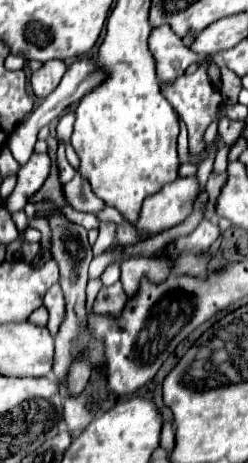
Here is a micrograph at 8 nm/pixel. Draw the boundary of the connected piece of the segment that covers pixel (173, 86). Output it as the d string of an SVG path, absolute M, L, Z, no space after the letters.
M204 55L200 67L196 69L196 73L192 75L184 75L178 77L176 81L168 83L168 87L162 89L164 97L170 101L170 105L174 107L174 111L184 119L186 127L188 127L188 139L190 139L190 155L200 155L206 149L206 141L204 141L204 131L208 129L208 125L216 119L218 107L222 105L222 95L220 91L216 91L212 87L212 81L208 77L208 65L212 63L212 55Z

